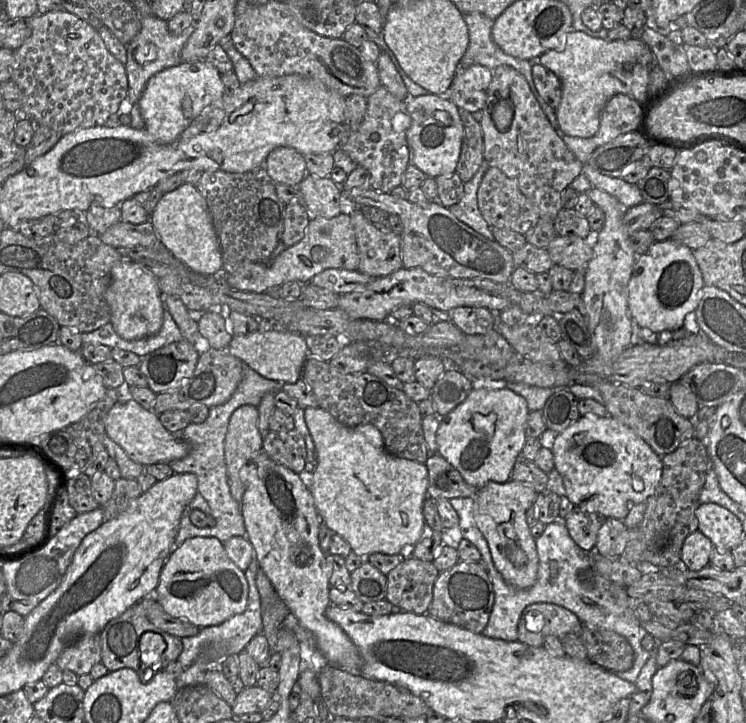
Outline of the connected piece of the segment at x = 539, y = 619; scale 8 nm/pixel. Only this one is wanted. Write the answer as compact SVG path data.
M534 603L521 614L517 641L540 647L548 635L561 640L569 633L580 635L582 628L582 622L570 610L554 603Z

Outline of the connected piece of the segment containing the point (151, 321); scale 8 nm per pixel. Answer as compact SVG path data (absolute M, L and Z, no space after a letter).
M122 259L112 266L105 299L110 309L110 323L121 338L139 340L160 331L164 315L163 293L154 276L138 262Z

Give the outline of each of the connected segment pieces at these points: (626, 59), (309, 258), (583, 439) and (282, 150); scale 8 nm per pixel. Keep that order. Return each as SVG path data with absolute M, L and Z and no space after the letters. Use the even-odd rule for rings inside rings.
M572 29L562 43L539 56L537 61L552 71L560 80L562 97L555 109L560 130L569 136L592 137L596 134L600 124L600 114L606 102L616 94L625 94L640 104L649 95L648 84L651 68L656 64L650 48L639 38L631 37L627 40L608 40L587 35Z
M342 212L333 218L316 217L311 219L306 234L299 243L288 247L275 260L270 260L269 257L269 261L267 263L244 264L235 272L225 274L225 281L230 287L240 291L266 293L270 287L275 285L283 285L289 281L308 283L316 274L326 269L336 268L358 270L359 263L360 258L351 215L349 213Z
M580 416L556 435L552 452L565 496L575 506L605 518L626 518L635 505L645 503L654 494L662 477L662 457L632 429L611 416Z
M280 146L267 156L264 168L276 183L299 186L308 174L305 157L298 150Z

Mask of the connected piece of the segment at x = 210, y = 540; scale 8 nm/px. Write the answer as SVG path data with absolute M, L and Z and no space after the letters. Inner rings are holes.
M194 537L176 548L166 560L154 590L155 599L169 615L204 627L219 625L245 611L249 586L245 574L228 557L216 537Z

